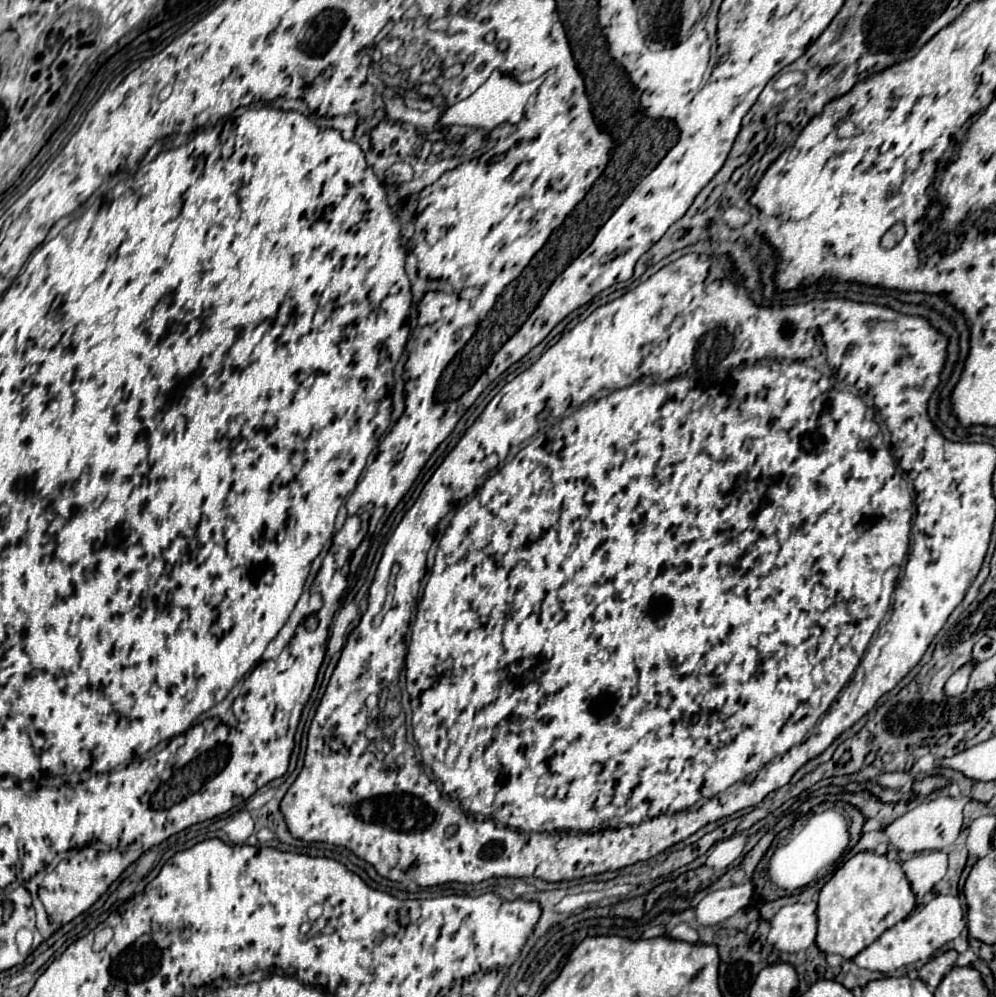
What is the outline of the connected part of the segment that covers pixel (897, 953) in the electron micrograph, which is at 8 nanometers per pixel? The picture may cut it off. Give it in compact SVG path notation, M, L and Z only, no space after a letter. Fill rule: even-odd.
M938 895L928 905L924 905L918 913L902 919L900 923L896 923L894 927L884 931L870 947L866 947L864 951L860 951L854 957L854 963L858 967L870 969L870 971L878 971L882 975L890 975L890 973L898 971L900 967L916 963L916 961L926 963L948 941L956 939L960 935L960 931L964 929L964 925L966 925L966 919L964 919L964 913L960 909L958 897Z

